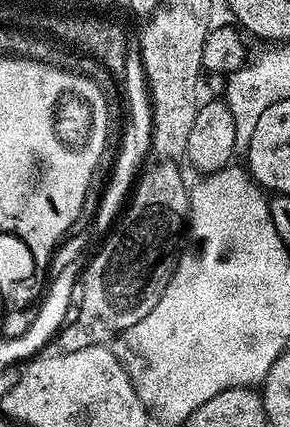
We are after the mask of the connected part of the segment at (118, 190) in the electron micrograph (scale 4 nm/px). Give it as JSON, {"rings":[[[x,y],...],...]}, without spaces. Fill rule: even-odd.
{"rings":[[[129,49],[126,54],[125,72],[122,75],[122,94],[128,115],[128,121],[123,131],[121,144],[118,146],[117,159],[114,162],[110,180],[102,194],[101,204],[98,206],[97,216],[94,217],[93,231],[100,234],[107,233],[124,208],[137,176],[141,171],[141,164],[151,151],[152,144],[152,120],[148,95],[148,87],[141,64],[140,53],[137,49]]]}

